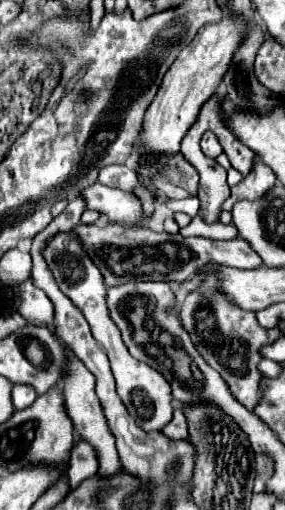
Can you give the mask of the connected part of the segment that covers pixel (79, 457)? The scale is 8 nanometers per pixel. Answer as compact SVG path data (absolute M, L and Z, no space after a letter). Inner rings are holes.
M82 438L78 442L74 442L72 458L70 458L70 466L68 466L70 488L76 488L86 478L92 478L96 474L96 468L98 468L98 460L94 454L94 448L88 442L84 442Z

